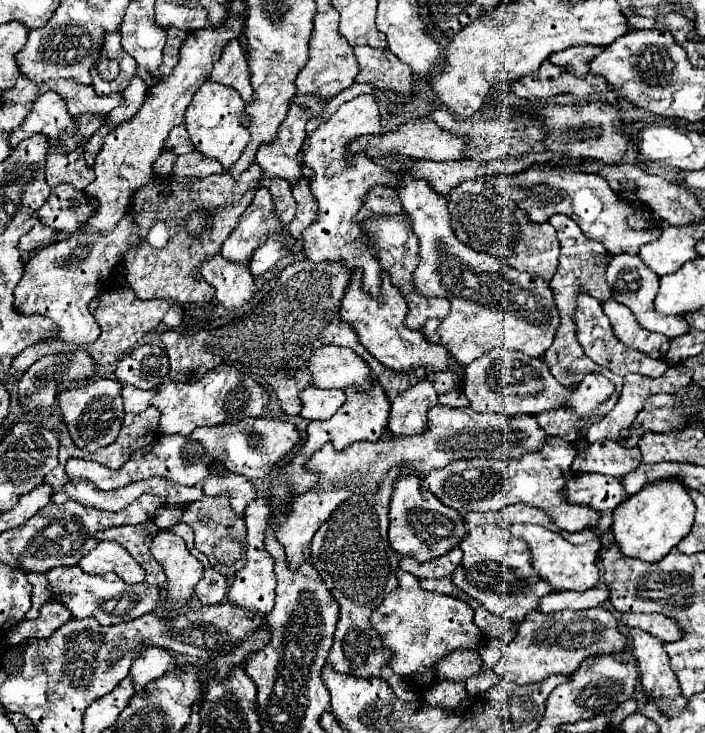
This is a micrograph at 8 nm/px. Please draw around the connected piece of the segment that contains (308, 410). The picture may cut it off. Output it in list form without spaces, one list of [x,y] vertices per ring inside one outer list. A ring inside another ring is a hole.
[[[306,387],[300,391],[298,397],[302,401],[300,417],[310,421],[330,419],[346,401],[342,389],[318,389],[318,387]]]

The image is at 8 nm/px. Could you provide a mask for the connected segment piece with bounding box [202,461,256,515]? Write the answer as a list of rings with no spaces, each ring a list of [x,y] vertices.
[[[210,461],[210,475],[202,487],[206,495],[228,495],[230,505],[236,515],[244,515],[244,509],[250,501],[256,499],[256,489],[250,479],[244,479],[244,475],[234,475],[226,469],[218,469],[216,461]]]

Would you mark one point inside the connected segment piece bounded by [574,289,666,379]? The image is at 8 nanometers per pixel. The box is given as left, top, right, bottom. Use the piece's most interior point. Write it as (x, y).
(595, 335)

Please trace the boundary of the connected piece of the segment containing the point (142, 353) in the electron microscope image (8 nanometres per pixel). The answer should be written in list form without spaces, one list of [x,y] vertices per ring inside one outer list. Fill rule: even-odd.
[[[142,345],[118,361],[116,379],[136,385],[138,389],[154,389],[168,377],[168,355],[158,345]]]

